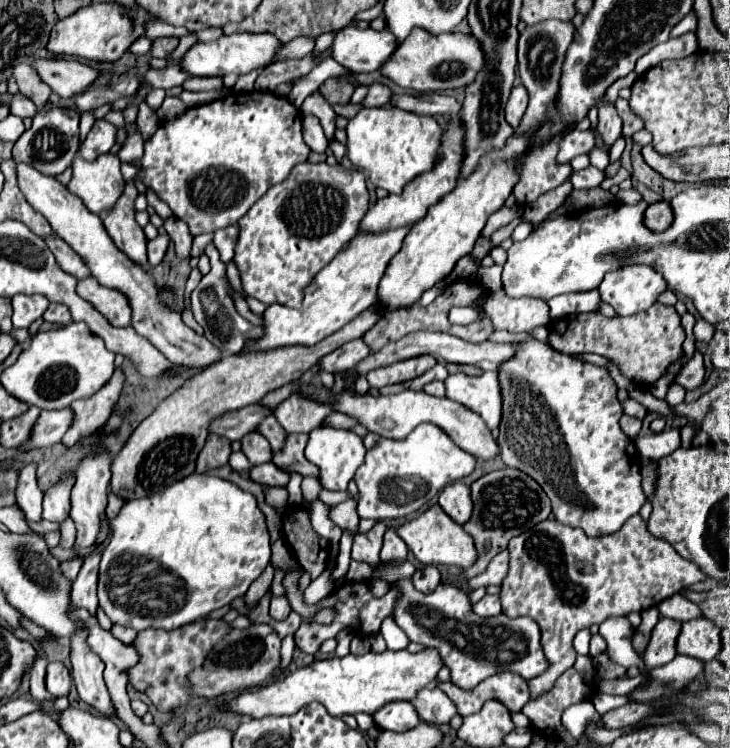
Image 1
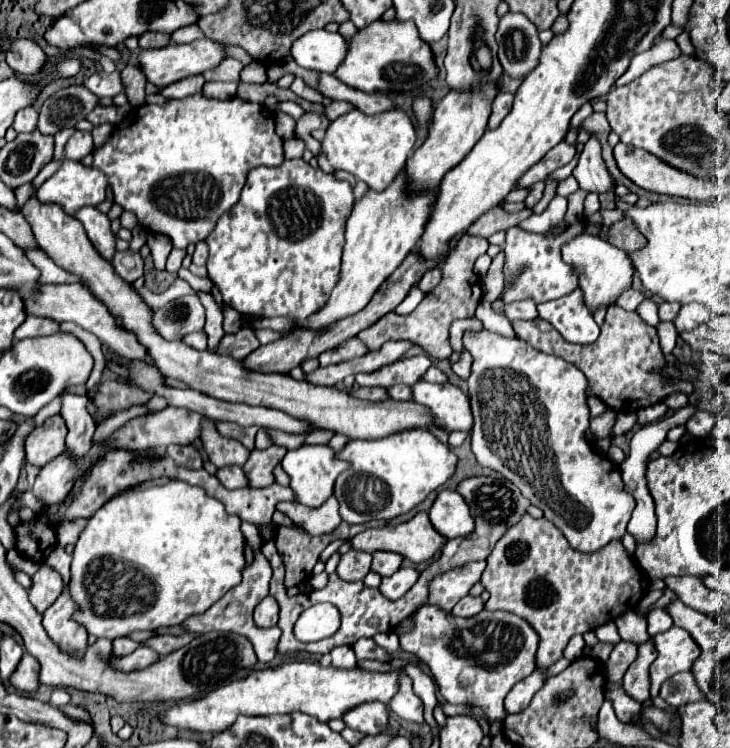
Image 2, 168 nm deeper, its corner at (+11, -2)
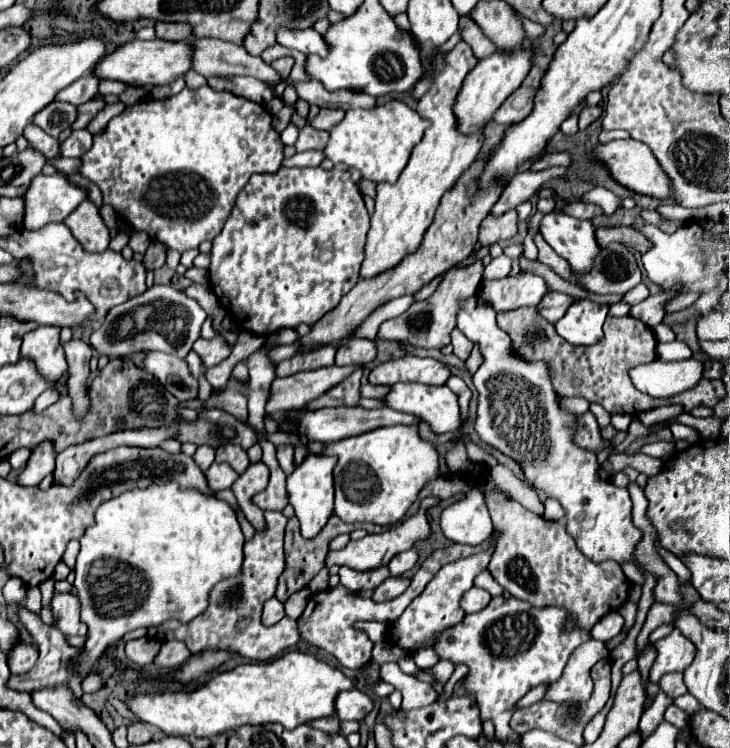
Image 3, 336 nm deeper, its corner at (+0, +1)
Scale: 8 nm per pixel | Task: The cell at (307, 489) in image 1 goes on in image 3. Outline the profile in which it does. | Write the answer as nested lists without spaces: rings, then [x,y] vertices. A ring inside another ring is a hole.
[[[277,446],[277,460],[279,460],[279,466],[283,468],[283,472],[285,472],[287,476],[295,470],[293,448],[291,448],[291,446]]]

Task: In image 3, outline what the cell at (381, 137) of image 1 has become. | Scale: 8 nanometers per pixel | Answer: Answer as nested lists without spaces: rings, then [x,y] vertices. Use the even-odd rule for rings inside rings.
[[[391,100],[385,106],[371,110],[347,110],[345,118],[329,132],[329,142],[323,152],[333,162],[357,168],[367,180],[393,184],[407,166],[413,146],[423,138],[425,128],[427,120],[399,100]]]

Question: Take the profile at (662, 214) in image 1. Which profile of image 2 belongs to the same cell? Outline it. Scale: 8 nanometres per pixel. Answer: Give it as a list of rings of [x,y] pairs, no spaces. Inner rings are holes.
[[[618,221],[608,229],[608,239],[614,247],[622,251],[638,251],[640,247],[646,245],[646,239],[634,229],[632,223],[628,221]]]

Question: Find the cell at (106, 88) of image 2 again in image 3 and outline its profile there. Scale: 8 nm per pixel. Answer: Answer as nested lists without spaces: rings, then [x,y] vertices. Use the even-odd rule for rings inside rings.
[[[87,74],[83,78],[79,78],[75,84],[67,86],[63,92],[59,92],[59,96],[55,100],[65,100],[65,102],[71,102],[75,106],[79,106],[83,102],[89,102],[99,94],[97,92],[99,82],[101,80],[95,74]]]

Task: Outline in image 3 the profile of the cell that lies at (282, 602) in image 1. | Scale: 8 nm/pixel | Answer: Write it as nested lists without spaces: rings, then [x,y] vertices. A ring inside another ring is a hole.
[[[275,596],[269,598],[269,600],[265,602],[265,608],[263,608],[263,624],[265,624],[265,626],[273,626],[273,624],[277,624],[283,616],[285,616],[285,606],[283,606],[283,602],[277,600]]]

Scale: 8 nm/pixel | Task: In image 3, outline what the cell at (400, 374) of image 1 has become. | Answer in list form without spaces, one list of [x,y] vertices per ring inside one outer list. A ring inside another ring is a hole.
[[[405,356],[389,360],[371,370],[371,384],[397,384],[397,382],[423,382],[423,384],[445,384],[449,368],[435,358]]]

